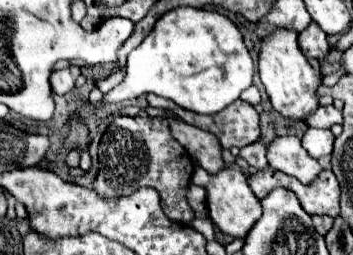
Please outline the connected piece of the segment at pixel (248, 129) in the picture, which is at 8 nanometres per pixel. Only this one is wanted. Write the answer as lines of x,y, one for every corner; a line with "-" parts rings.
153,93
147,95
147,101
151,107
171,110
187,124
215,134
223,148
243,148
259,138
259,112
245,100
237,100
233,106
227,106
223,112
217,112
213,116
189,112
181,106
175,106
175,102

